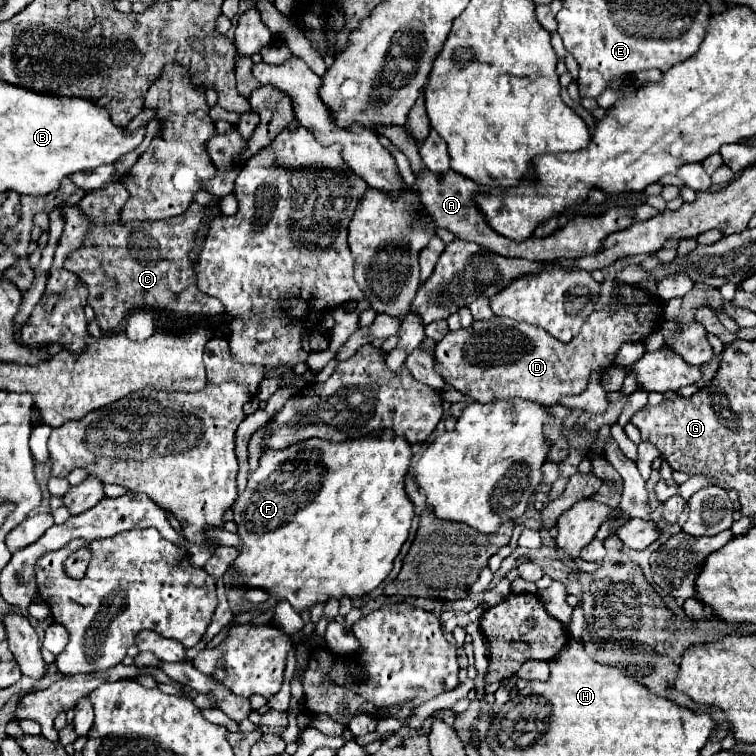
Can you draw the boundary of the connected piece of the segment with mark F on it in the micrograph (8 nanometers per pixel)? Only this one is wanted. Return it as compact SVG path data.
M386 431L382 437L378 439L356 439L356 441L344 441L344 443L330 443L330 441L322 441L322 439L308 439L302 443L296 443L288 449L282 451L266 451L260 457L260 465L258 469L248 477L248 485L244 489L242 495L238 495L238 499L234 501L232 513L234 513L234 523L238 525L238 537L242 539L242 547L238 557L232 563L232 571L234 571L234 579L230 581L232 587L246 587L246 589L264 589L266 593L270 593L276 601L288 601L296 613L302 613L306 609L310 609L316 603L326 603L328 599L342 599L342 597L364 597L370 591L374 591L392 571L392 563L396 559L396 555L400 553L404 541L408 539L408 531L412 525L412 517L414 517L414 505L410 503L410 499L406 497L404 491L404 475L408 471L408 463L412 457L412 449L410 443L406 443L404 439L396 439L392 431Z

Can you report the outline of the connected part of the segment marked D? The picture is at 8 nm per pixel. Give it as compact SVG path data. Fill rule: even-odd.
M618 285L618 289L620 297L614 297L602 311L590 313L580 333L566 345L540 327L494 317L490 321L474 321L468 329L450 331L434 347L434 369L448 385L478 403L520 397L556 405L564 395L580 395L594 369L606 371L612 367L622 343L646 341L646 337L658 331L658 301L654 297L640 301L638 295L642 291L636 291L632 285ZM612 309L614 313L610 313Z

